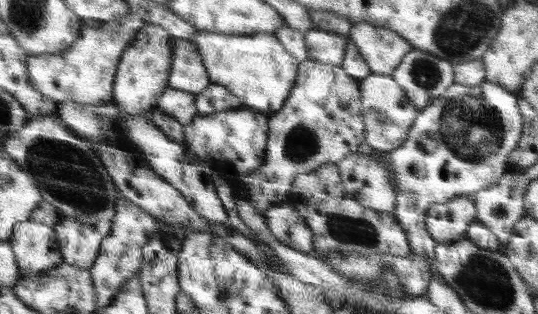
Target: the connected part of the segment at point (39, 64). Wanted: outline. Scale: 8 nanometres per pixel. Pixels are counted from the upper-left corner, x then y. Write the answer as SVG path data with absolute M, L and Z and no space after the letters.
M128 16L124 21L94 21L93 23L82 22L82 32L78 36L74 46L60 54L29 55L27 60L28 80L34 86L42 98L52 100L52 104L60 104L66 101L74 101L82 105L104 106L114 105L114 80L115 74L124 51L135 39L137 32L147 24L146 21Z

